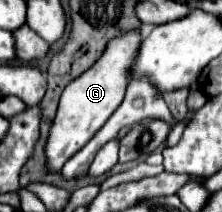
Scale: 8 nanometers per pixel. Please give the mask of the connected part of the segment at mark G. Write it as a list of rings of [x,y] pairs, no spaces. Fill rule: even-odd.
[[[126,33],[122,37],[118,37],[116,41],[110,41],[104,55],[100,57],[100,61],[96,61],[96,65],[92,65],[92,69],[84,71],[78,79],[74,79],[62,93],[60,97],[60,105],[58,105],[58,115],[54,117],[50,131],[48,131],[48,139],[46,139],[46,169],[50,173],[60,171],[62,165],[76,155],[94,135],[96,131],[108,121],[108,117],[118,109],[120,101],[124,99],[124,91],[128,85],[128,71],[130,65],[136,57],[140,45],[140,35],[138,33]]]

